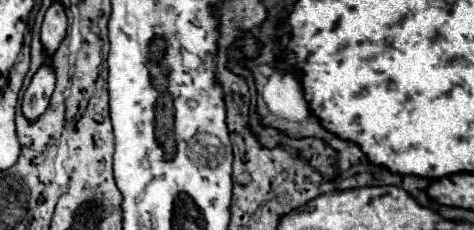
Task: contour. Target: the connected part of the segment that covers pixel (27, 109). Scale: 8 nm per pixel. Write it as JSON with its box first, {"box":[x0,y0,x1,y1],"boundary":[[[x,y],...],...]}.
{"box":[23,63,55,121],"boundary":[[[43,63],[39,71],[33,75],[31,85],[23,95],[23,115],[27,119],[33,121],[47,109],[53,87],[55,87],[55,67],[51,67],[51,63]]]}

